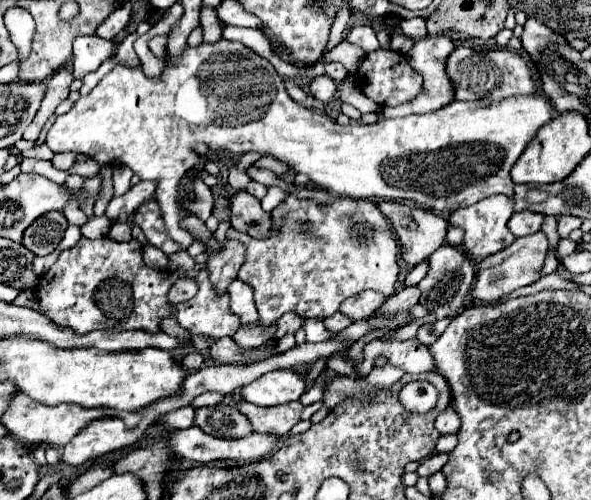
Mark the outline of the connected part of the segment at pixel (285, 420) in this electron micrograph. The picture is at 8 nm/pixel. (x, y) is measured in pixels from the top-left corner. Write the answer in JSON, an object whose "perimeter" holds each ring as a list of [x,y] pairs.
{"perimeter":[[[233,395],[223,397],[225,405],[231,405],[239,409],[253,425],[255,433],[269,433],[279,440],[289,433],[293,427],[293,421],[297,423],[303,413],[303,403],[301,401],[291,401],[291,405],[275,405],[275,407],[257,407],[247,401],[235,401]]]}

